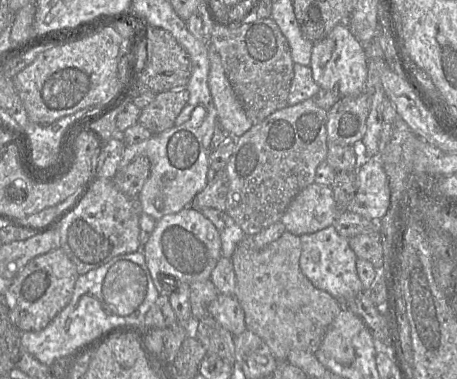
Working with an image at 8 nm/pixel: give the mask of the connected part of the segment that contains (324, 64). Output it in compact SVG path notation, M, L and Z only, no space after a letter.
M345 24L336 25L322 40L314 43L310 67L312 77L321 89L337 92L340 96L357 96L365 92L368 75L368 58L363 45Z

